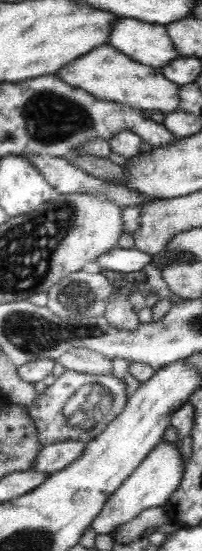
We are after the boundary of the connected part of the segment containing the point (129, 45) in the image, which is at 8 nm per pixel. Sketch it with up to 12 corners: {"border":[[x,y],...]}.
{"border":[[117,17],[106,44],[156,69],[178,56],[163,25]]}

